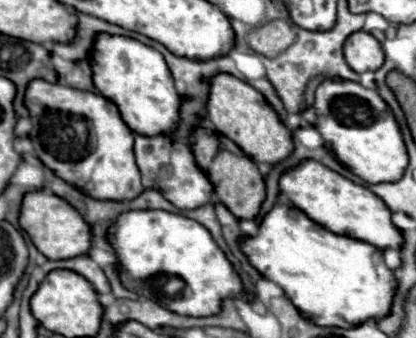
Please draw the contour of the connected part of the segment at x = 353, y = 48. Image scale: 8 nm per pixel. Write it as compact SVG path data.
M366 31L352 33L344 43L346 63L356 71L376 71L384 65L384 51L378 39Z

